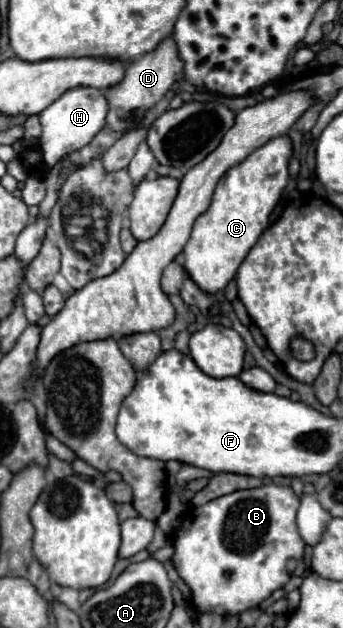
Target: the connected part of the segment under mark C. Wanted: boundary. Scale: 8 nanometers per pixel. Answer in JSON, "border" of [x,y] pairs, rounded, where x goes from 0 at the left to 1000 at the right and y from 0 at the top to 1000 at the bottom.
{"border":[[[816,215],[735,240],[706,260],[671,266],[636,288],[612,330],[566,352],[560,374],[536,393],[536,428],[589,463],[630,467],[688,438],[700,419],[776,365],[787,339],[816,320],[840,291],[845,250],[851,221],[840,215]]]}

